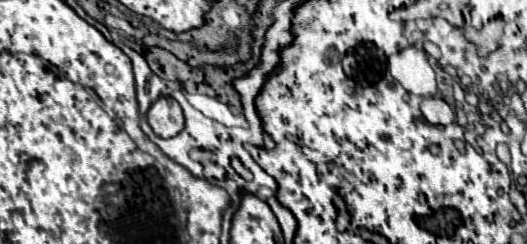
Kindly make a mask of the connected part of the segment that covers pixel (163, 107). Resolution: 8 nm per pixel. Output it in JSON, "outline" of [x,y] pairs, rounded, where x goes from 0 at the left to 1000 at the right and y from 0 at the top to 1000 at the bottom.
{"outline":[[[304,398],[296,422],[288,422],[281,455],[281,504],[300,561],[323,570],[338,553],[338,537],[345,537],[349,520],[345,439],[323,398]]]}

